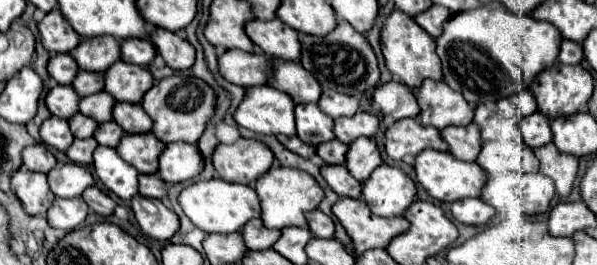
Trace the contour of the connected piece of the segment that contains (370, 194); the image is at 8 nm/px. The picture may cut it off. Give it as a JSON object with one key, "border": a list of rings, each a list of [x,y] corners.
{"border":[[[381,164],[367,182],[363,182],[363,198],[377,216],[401,216],[415,200],[417,186],[401,168]]]}

